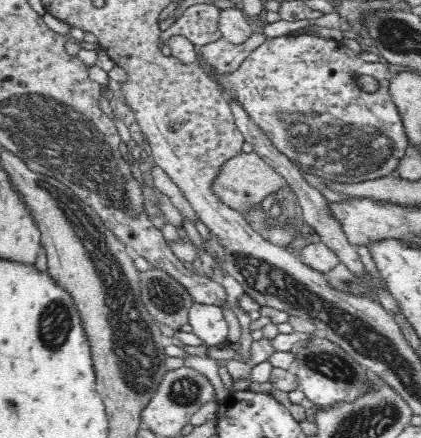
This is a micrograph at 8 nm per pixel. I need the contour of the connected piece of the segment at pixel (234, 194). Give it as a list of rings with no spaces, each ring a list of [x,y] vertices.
[[[242,151],[221,164],[217,176],[211,182],[211,189],[221,203],[225,203],[230,209],[244,216],[245,213],[252,213],[257,206],[261,205],[265,196],[269,196],[271,192],[279,190],[284,185],[287,185],[285,179],[255,151],[249,153]]]

